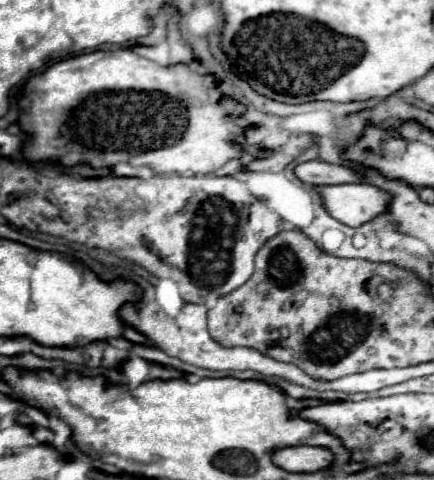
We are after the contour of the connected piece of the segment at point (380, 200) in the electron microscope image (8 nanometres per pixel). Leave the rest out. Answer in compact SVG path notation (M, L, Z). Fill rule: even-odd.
M370 184L318 186L318 192L324 198L328 214L352 228L374 220L386 212L386 206L390 206L390 194Z

